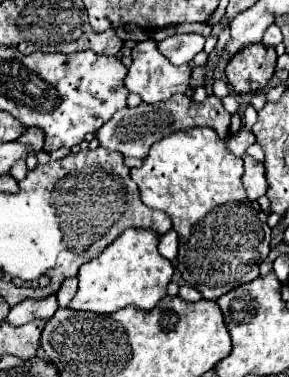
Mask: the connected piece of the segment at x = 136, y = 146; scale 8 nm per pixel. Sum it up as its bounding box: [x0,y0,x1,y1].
[96,95,230,159]

